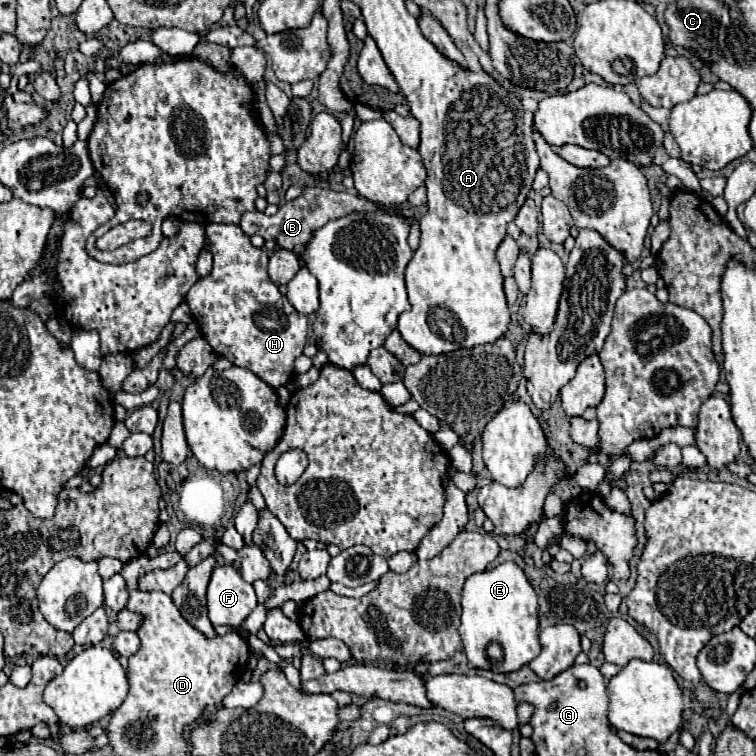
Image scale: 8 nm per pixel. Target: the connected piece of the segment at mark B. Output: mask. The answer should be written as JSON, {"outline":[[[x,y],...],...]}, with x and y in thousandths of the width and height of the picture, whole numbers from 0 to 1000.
{"outline":[[[417,245],[417,247],[403,247],[401,255],[393,263],[374,269],[361,287],[353,287],[351,282],[343,282],[343,279],[321,284],[316,300],[329,313],[332,311],[345,311],[351,319],[364,319],[366,327],[380,329],[380,332],[390,335],[393,340],[398,340],[403,327],[411,321],[414,308],[422,300],[427,300],[435,290],[448,290],[448,287],[456,287],[459,282],[467,282],[467,279],[499,279],[499,276],[501,274],[496,269],[491,269],[491,266],[485,266],[475,258],[446,255],[446,253],[438,253],[435,247]]]}

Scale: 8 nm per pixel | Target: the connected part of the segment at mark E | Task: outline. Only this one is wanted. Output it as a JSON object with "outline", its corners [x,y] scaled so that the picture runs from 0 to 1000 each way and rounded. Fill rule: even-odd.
{"outline":[[[679,742],[663,745],[655,753],[623,761],[612,776],[612,811],[607,840],[612,861],[620,872],[623,885],[649,885],[657,890],[679,890],[692,880],[700,880],[713,864],[713,816],[710,816],[710,787],[700,774],[692,753]],[[657,851],[665,858],[665,874],[649,874],[644,869],[644,853]]]}

